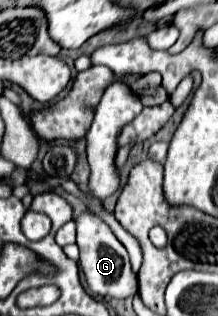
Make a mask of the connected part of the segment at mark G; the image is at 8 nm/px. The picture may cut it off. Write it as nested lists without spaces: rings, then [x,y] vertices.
[[[83,213],[75,221],[77,221],[77,245],[81,249],[79,265],[85,273],[91,293],[99,297],[115,297],[115,299],[137,295],[137,277],[131,271],[127,249],[113,235],[109,225],[93,213]]]

